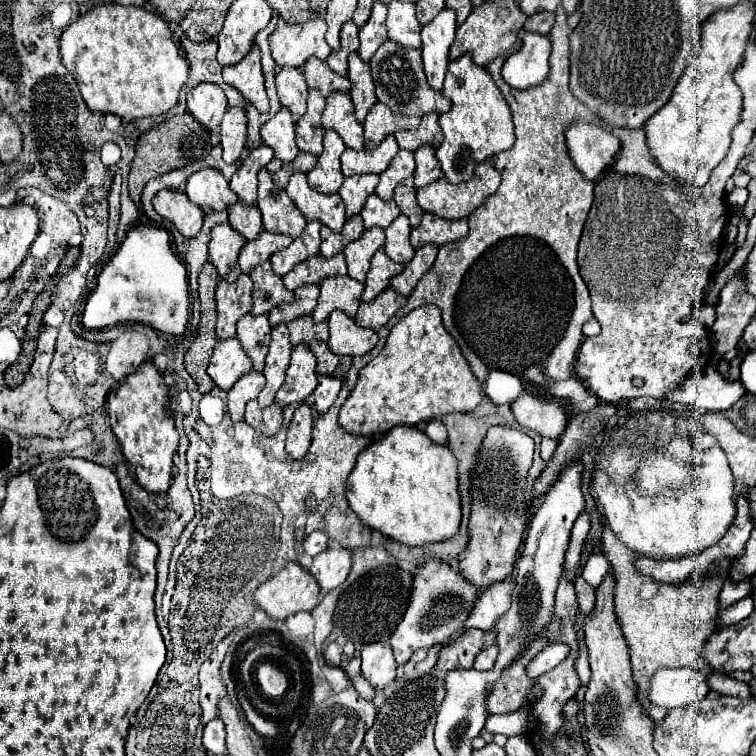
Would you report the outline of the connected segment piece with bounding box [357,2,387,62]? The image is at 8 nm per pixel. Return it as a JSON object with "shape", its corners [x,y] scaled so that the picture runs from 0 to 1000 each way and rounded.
{"shape":[[[504,3],[493,5],[493,16],[491,24],[483,29],[483,34],[475,37],[475,71],[483,82],[488,82],[488,77],[493,74],[493,69],[509,56],[512,50],[512,40],[509,40],[509,21],[512,21],[512,8]]]}

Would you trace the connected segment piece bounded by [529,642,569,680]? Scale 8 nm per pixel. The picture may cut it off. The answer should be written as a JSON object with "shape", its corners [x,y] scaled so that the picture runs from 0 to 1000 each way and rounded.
{"shape":[[[737,849],[737,852],[724,854],[721,860],[716,860],[710,865],[710,870],[705,870],[705,878],[700,878],[700,894],[705,894],[710,899],[710,894],[716,894],[716,889],[724,889],[724,886],[734,884],[750,868],[753,868],[753,854],[750,852]]]}

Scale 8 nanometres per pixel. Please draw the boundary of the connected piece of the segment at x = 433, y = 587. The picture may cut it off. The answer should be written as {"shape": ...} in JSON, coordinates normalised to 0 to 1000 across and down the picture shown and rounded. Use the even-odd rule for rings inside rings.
{"shape":[[[565,735],[554,746],[554,757],[546,762],[546,778],[541,788],[541,802],[517,839],[517,857],[525,878],[536,878],[541,868],[554,857],[570,857],[589,849],[599,836],[612,831],[623,807],[628,804],[636,780],[626,775],[607,754],[583,743],[578,735]]]}

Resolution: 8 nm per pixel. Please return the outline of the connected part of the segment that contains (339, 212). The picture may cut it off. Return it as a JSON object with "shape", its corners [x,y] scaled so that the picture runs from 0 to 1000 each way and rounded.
{"shape":[[[401,228],[385,230],[377,251],[406,294],[422,291],[425,296],[435,299],[440,307],[451,307],[459,288],[456,288],[456,272],[448,257],[425,257],[414,251],[406,243],[406,233]]]}

